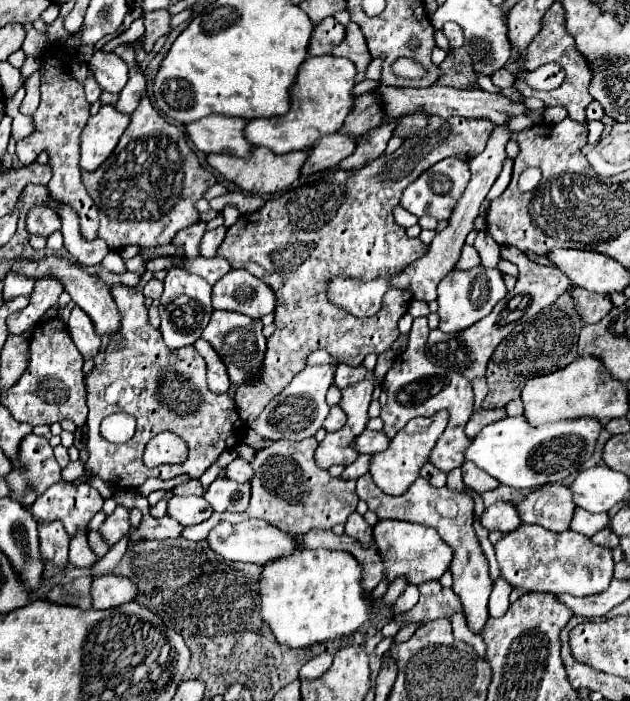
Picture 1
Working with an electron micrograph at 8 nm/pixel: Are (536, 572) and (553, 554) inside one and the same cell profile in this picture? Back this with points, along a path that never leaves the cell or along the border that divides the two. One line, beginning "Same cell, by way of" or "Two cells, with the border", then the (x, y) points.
Same cell, by way of (532, 571), (535, 557)

